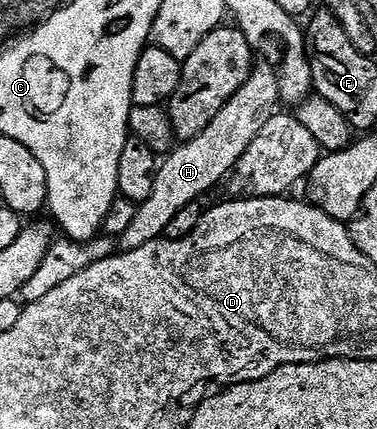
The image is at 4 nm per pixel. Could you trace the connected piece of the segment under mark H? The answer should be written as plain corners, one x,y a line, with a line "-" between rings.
260,61
251,68
244,84
239,85
235,95
221,108
208,127
196,136
181,142
170,151
158,166
152,194
138,205
136,218
118,238
119,250
126,252
143,246
144,243
159,240
165,234
167,225
176,212
214,188
233,172
239,159
252,145
261,128
274,117
280,107
278,75
270,62

